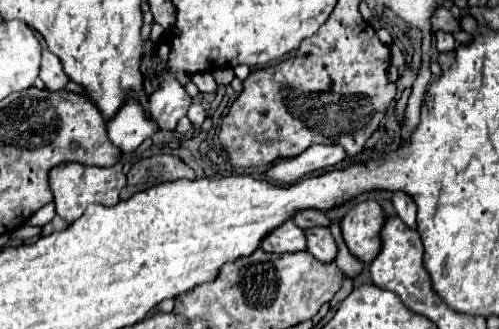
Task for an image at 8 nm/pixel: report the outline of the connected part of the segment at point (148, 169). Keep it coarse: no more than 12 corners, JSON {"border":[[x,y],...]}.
{"border":[[178,156],[138,160],[120,192],[136,192],[178,178],[196,178]]}

